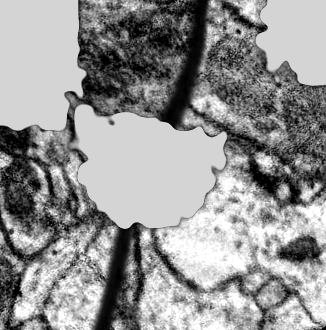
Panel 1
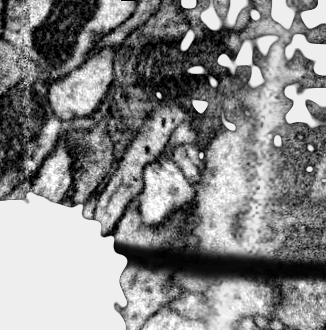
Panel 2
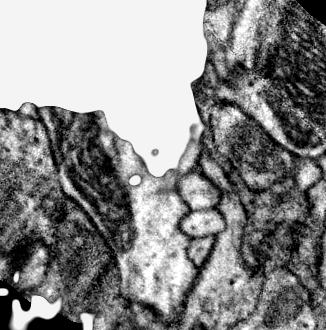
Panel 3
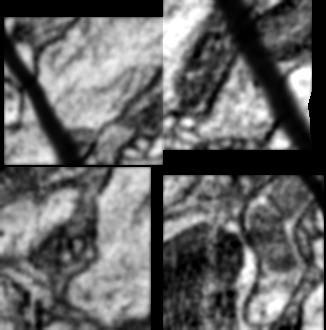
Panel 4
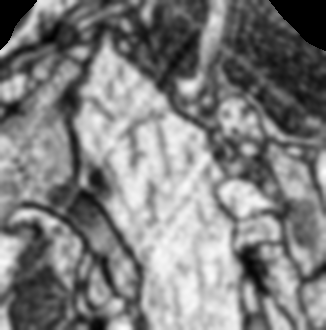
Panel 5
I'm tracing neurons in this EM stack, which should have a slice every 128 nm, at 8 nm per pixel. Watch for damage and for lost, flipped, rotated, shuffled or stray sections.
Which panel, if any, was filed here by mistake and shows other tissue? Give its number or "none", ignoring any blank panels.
none

